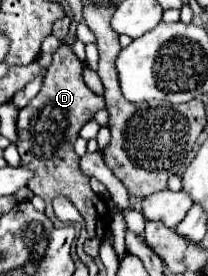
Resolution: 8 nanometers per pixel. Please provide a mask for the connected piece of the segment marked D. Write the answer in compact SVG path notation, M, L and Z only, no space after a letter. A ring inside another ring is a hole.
M61 45L53 54L52 73L44 75L40 93L24 109L20 109L18 151L22 157L22 165L36 173L34 181L30 181L28 185L34 195L42 197L46 203L52 203L56 195L64 195L82 213L88 229L88 241L84 243L84 251L96 259L100 243L104 241L110 227L110 211L106 203L90 189L90 179L80 169L80 157L74 153L74 137L78 137L80 127L106 105L104 97L94 95L86 87L82 73L82 61L72 53L69 46Z

